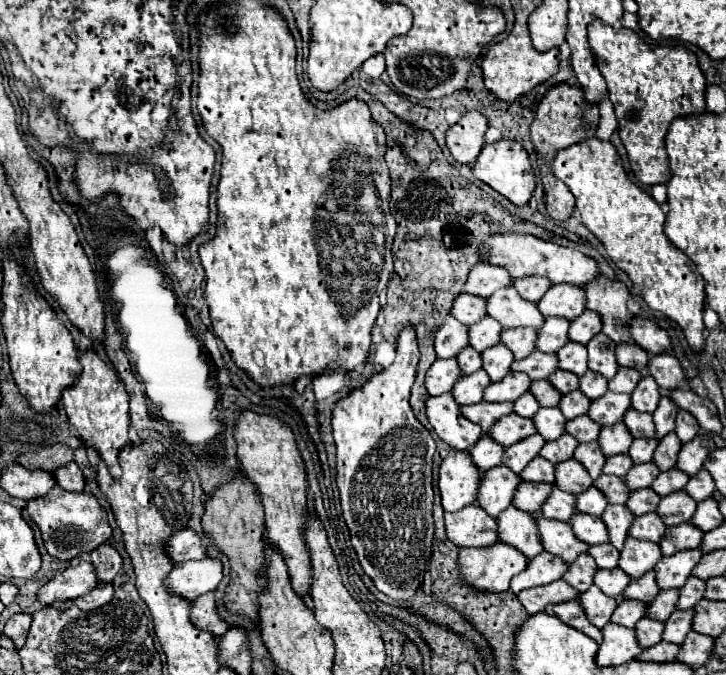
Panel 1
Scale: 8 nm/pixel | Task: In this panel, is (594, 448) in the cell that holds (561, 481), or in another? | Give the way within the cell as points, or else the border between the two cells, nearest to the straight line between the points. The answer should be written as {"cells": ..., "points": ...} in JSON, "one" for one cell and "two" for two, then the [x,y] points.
{"cells":"two","points":[[573,458],[576,461],[582,463],[584,467],[586,467],[587,472],[590,474],[590,477],[592,477],[593,480]]}

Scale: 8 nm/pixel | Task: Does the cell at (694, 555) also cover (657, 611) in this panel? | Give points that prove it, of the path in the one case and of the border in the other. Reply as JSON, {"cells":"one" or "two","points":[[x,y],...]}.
{"cells":"two","points":[[661,590],[668,590],[673,588],[680,590]]}

